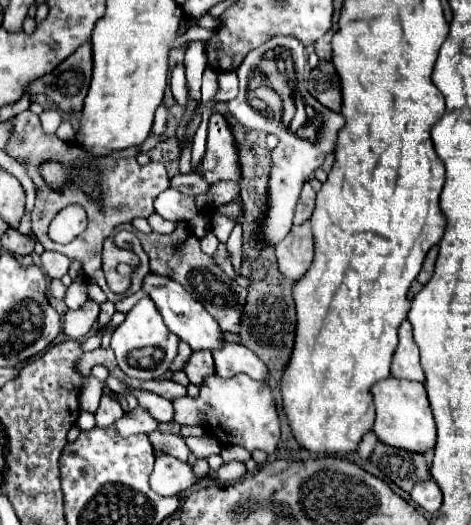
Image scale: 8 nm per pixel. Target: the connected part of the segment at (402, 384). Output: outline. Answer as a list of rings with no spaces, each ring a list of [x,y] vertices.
[[[388,377],[372,385],[372,397],[376,405],[374,435],[380,441],[398,449],[418,451],[418,453],[424,453],[426,449],[436,445],[436,427],[434,427],[430,403],[426,397],[426,389],[422,383]]]

